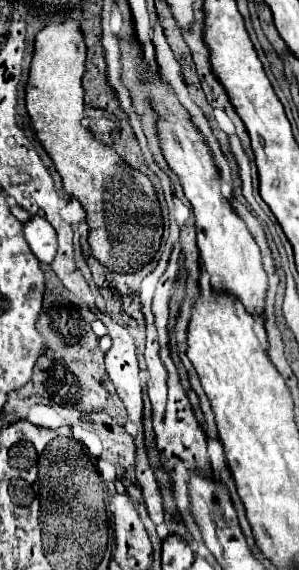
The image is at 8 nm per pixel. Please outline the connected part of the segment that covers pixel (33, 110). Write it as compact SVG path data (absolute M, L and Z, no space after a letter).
M74 20L42 28L36 34L26 84L26 110L36 138L62 176L64 190L84 206L88 226L100 226L100 232L90 230L88 236L92 256L112 272L128 274L144 268L158 252L164 228L162 212L150 180L138 170L130 170L116 152L92 140L82 128L84 60L86 44Z

